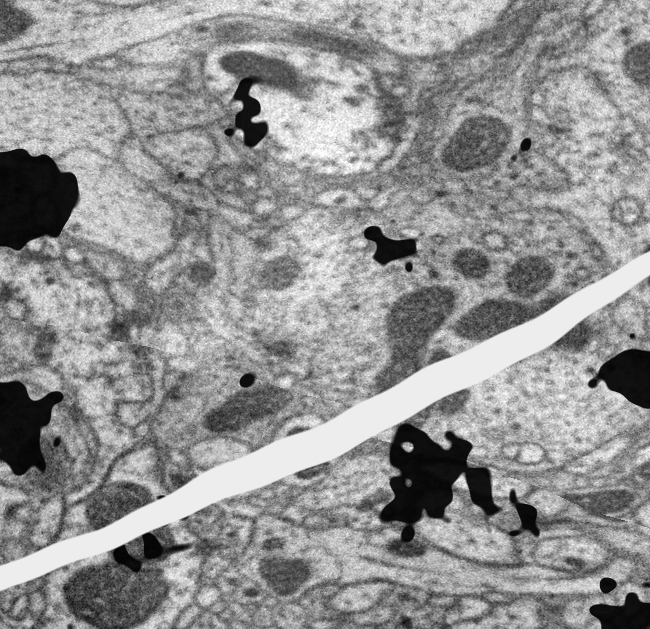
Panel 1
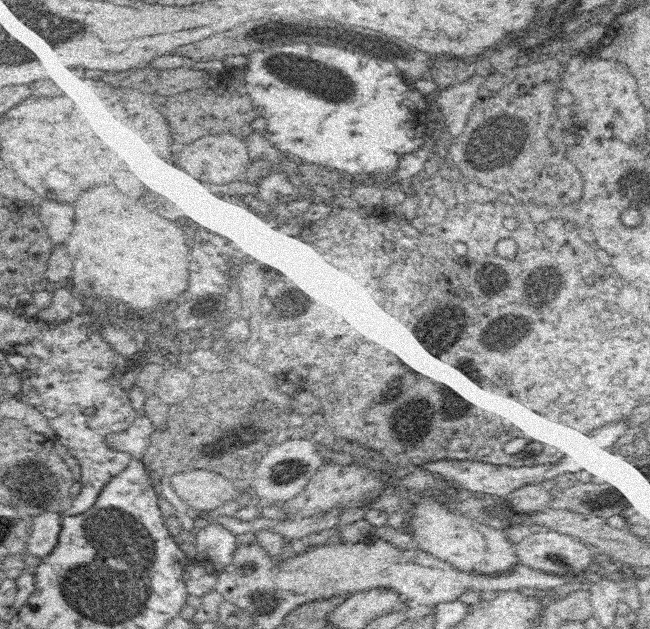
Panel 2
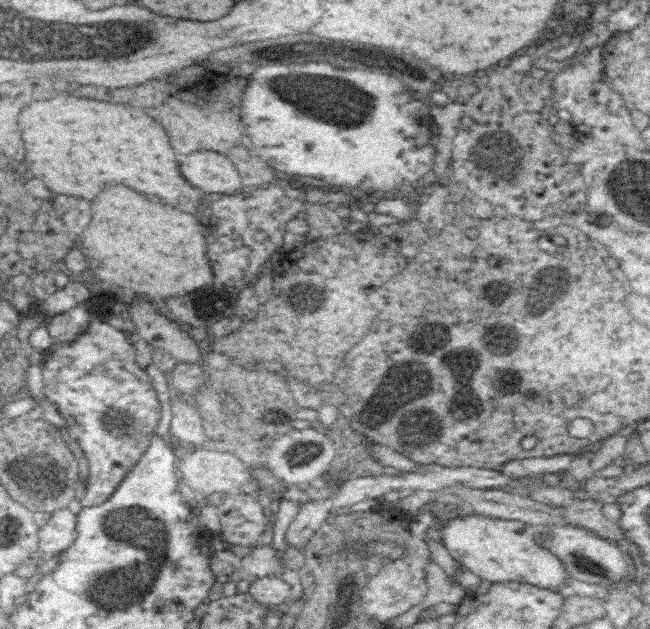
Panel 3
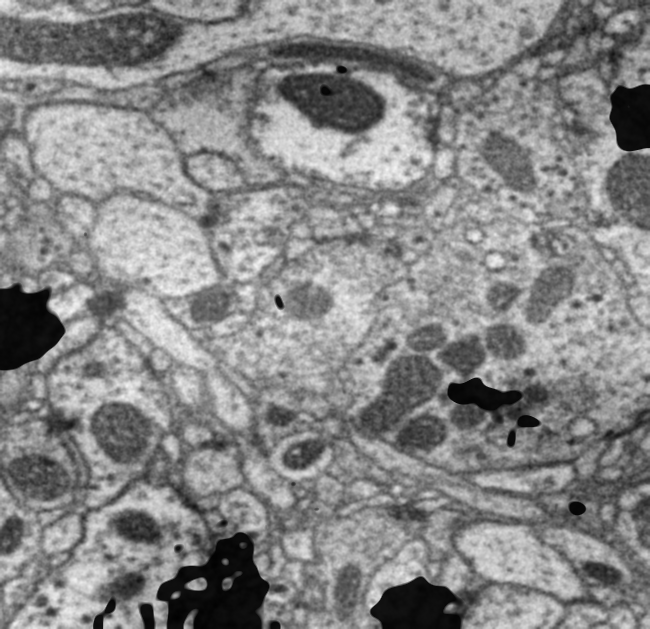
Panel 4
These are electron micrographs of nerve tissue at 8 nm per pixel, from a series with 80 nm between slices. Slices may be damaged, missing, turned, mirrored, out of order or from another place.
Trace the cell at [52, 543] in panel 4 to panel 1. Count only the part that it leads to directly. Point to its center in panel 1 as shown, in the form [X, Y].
[45, 528]

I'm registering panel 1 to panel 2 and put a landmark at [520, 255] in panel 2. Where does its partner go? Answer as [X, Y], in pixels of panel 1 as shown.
[509, 245]

